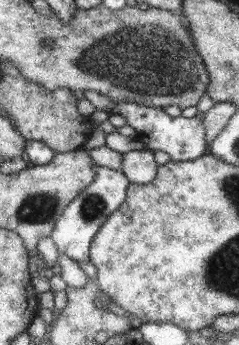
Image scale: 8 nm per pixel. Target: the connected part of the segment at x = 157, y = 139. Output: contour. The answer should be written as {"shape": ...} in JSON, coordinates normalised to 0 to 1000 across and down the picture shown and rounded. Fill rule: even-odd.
{"shape":[[[485,296],[477,304],[477,328],[498,333],[498,339],[515,339],[515,345],[523,345],[523,357],[565,377],[565,403],[603,409],[611,435],[632,443],[653,438],[699,443],[699,449],[707,449],[707,461],[720,470],[799,467],[803,461],[837,458],[841,452],[870,443],[874,414],[866,412],[866,397],[858,394],[854,359],[841,348],[816,342],[816,336],[799,342],[762,336],[715,339],[699,333],[699,328],[682,325],[678,313],[615,310],[603,301],[540,296]]]}

